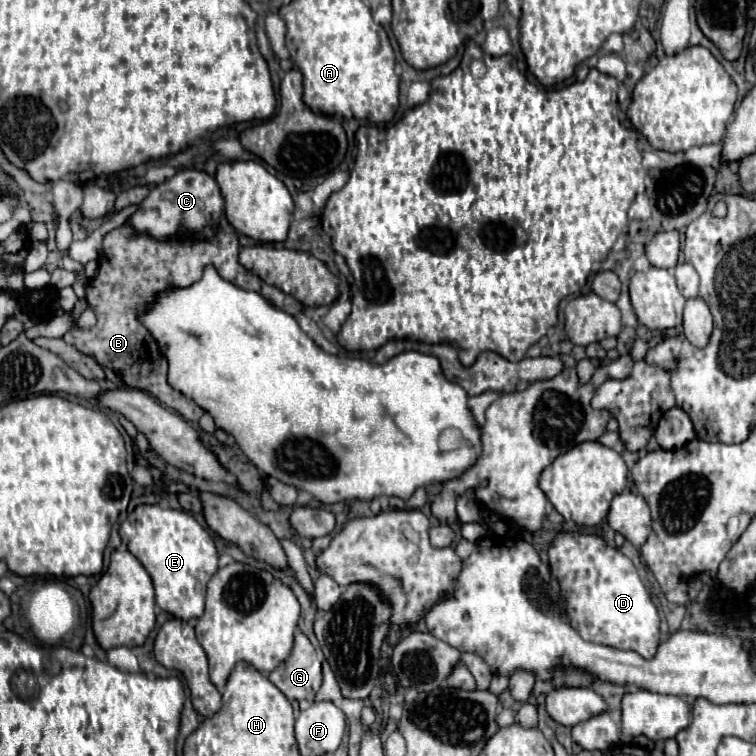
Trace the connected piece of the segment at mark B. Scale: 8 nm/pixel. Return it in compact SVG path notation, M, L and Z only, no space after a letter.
M128 223L114 229L104 237L104 249L100 255L100 271L94 279L86 285L86 301L90 309L96 313L96 327L86 331L70 331L64 335L64 341L74 345L80 353L94 357L102 367L108 367L116 371L126 385L132 389L140 389L150 393L152 397L160 399L162 405L174 409L180 413L186 421L198 421L204 415L204 409L200 409L192 399L176 391L166 381L166 357L158 351L158 345L150 331L138 321L138 315L146 311L150 303L156 301L156 297L170 289L170 287L190 287L202 277L202 271L206 265L214 265L218 275L230 283L234 283L240 289L246 291L258 291L262 297L266 297L274 307L296 315L304 307L292 297L284 295L280 289L266 285L260 277L252 275L238 263L238 233L232 227L218 229L216 237L212 241L156 241L148 235L136 235Z

